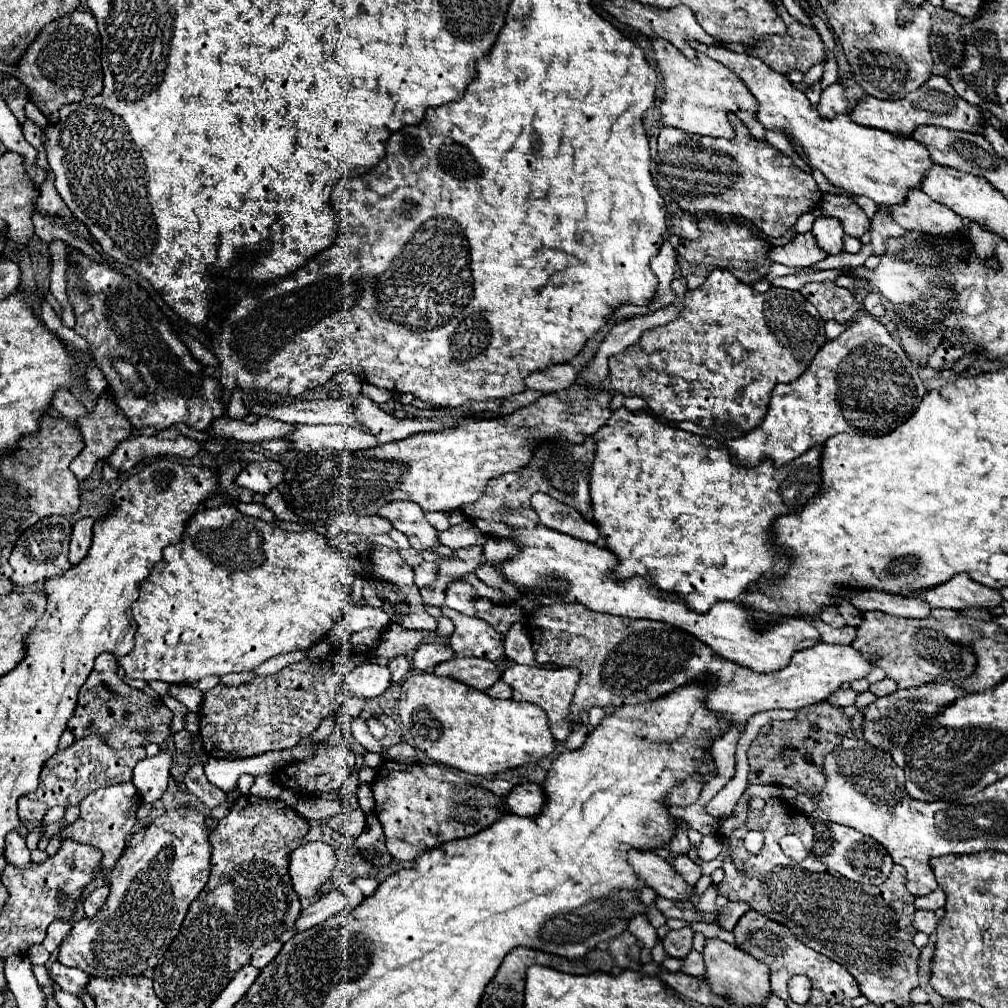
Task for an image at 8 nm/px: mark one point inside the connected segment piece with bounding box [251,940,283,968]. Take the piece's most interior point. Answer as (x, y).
(263, 956)

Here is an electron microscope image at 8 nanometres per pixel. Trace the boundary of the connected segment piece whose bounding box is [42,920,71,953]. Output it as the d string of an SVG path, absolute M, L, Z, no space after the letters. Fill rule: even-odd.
M55 920L52 922L48 929L45 940L43 941L43 947L49 952L52 953L58 950L61 940L69 934L71 930L71 925L62 920Z

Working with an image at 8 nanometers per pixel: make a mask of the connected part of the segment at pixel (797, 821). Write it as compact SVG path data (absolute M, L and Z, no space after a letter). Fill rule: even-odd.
M767 798L765 806L761 810L749 808L745 830L763 832L765 844L763 844L759 854L751 854L749 850L745 850L743 838L737 836L741 830L735 830L731 836L725 838L729 842L731 854L727 854L725 860L723 860L725 878L723 878L721 884L717 884L719 894L727 896L729 900L749 902L753 910L761 912L763 916L767 916L767 918L771 918L779 924L785 924L795 936L801 938L803 944L807 944L813 950L837 960L839 964L843 964L855 976L855 980L859 982L861 994L867 996L871 1002L885 1004L885 1002L893 1000L897 1006L907 1006L911 990L915 986L919 986L917 984L919 950L911 942L913 934L915 934L915 928L911 924L915 908L913 908L913 894L905 886L905 868L893 866L887 882L883 882L881 886L865 886L865 884L845 880L837 872L831 872L813 854L807 860L803 860L801 864L793 862L789 856L783 854L783 850L779 846L781 836L797 834L805 842L805 848L813 848L813 826L809 826L809 820L803 812L799 812L797 808L793 810L781 798ZM733 858L739 858L743 862L743 866L745 866L743 874L737 872L737 868L733 864Z

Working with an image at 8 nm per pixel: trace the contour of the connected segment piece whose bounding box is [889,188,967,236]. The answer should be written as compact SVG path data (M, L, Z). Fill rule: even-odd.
M909 190L905 202L889 206L893 222L905 230L917 230L935 236L951 236L951 232L961 234L967 224L961 216L953 214L951 208L931 200L923 190Z

